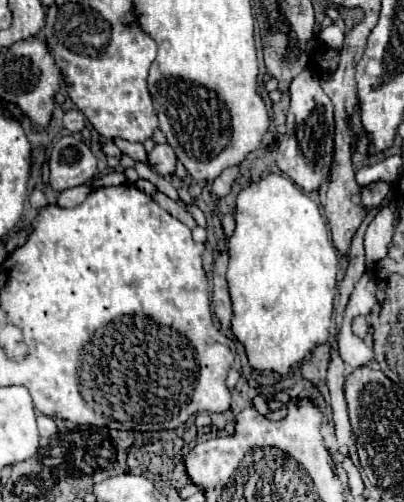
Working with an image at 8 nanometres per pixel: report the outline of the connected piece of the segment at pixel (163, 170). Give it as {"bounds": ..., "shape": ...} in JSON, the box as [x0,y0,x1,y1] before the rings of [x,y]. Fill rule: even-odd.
{"bounds":[149,143,175,175],"shape":[[[157,143],[155,149],[149,153],[149,167],[159,175],[171,175],[175,171],[175,151],[169,143]]]}

